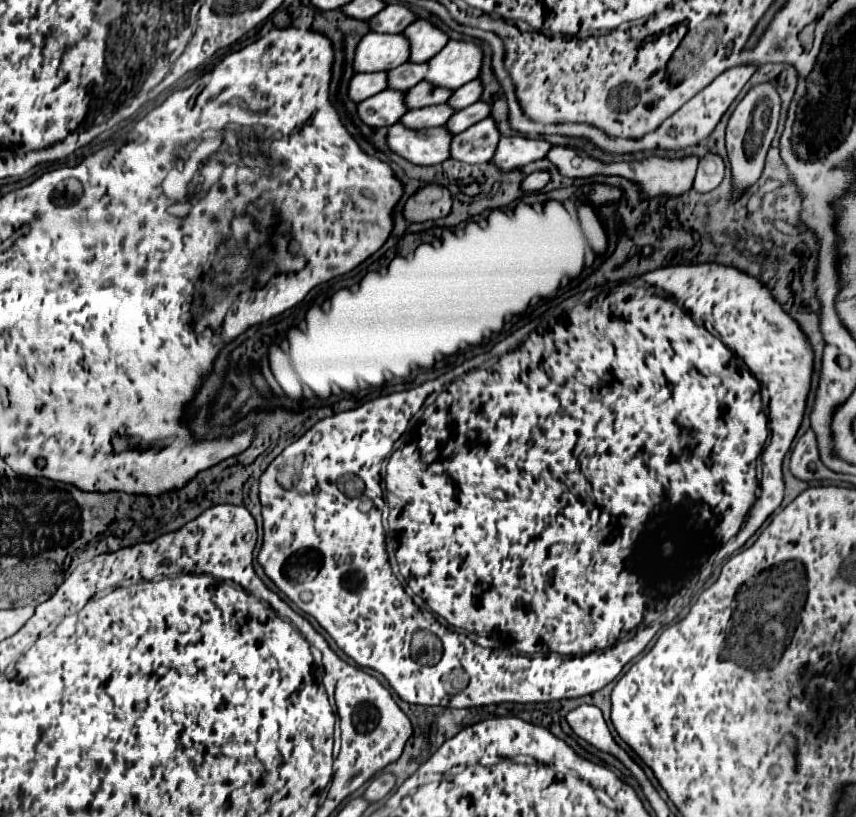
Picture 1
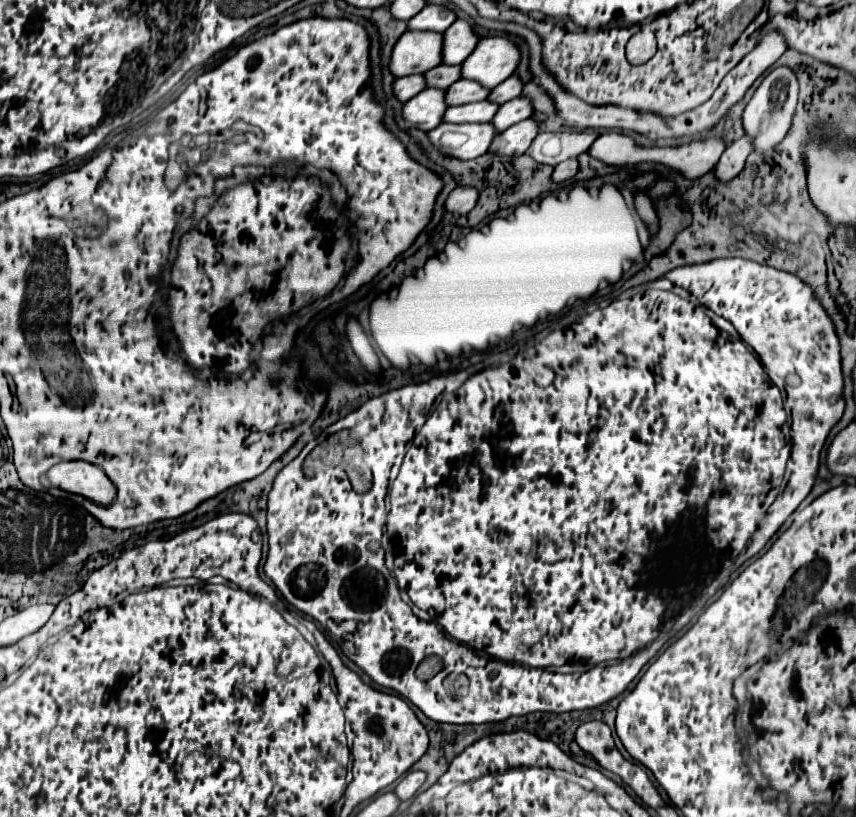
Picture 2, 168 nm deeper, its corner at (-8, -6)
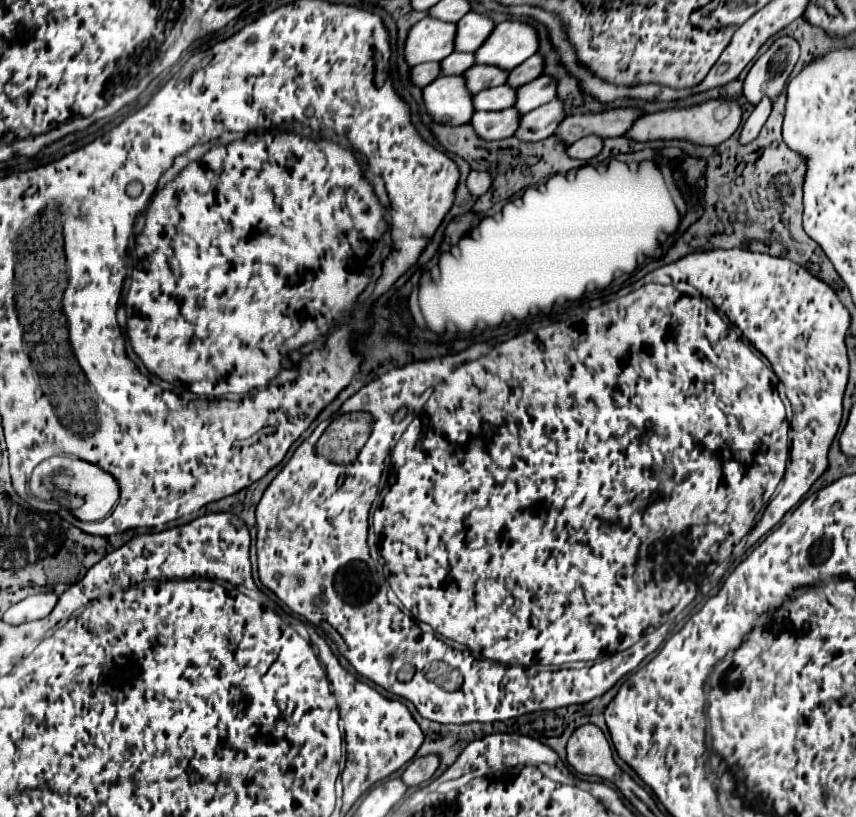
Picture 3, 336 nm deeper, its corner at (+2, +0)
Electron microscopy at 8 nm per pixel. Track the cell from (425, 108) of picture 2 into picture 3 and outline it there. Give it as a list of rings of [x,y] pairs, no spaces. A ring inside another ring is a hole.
[[[441,76],[423,88],[427,112],[439,124],[469,124],[473,108],[473,94],[467,90],[467,80],[461,76]]]

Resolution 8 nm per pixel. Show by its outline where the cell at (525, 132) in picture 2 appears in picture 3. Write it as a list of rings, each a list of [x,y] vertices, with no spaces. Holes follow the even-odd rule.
[[[555,98],[543,106],[535,108],[533,112],[523,114],[521,126],[515,136],[521,140],[527,140],[527,142],[543,140],[543,138],[555,134],[555,130],[559,128],[559,122],[563,122],[565,116],[567,114],[563,108],[563,100]]]

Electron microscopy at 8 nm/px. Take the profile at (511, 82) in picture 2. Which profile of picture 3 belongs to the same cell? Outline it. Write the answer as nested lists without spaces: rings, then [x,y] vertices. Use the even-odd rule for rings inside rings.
[[[535,54],[531,56],[529,60],[525,60],[521,66],[513,68],[511,74],[509,74],[509,84],[511,86],[523,86],[535,78],[539,78],[543,74],[543,68],[545,68],[545,62],[543,62],[543,56],[541,54]]]

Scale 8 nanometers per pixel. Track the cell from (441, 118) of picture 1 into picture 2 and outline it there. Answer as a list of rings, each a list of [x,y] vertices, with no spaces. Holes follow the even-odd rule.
[[[487,100],[483,102],[473,102],[473,104],[463,104],[463,106],[455,106],[455,108],[447,108],[443,122],[445,124],[477,124],[477,122],[489,122],[495,112],[497,112],[497,104],[491,104]]]

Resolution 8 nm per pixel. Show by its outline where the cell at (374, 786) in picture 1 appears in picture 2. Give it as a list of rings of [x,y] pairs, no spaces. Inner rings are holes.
[[[409,772],[407,776],[401,778],[401,782],[395,786],[393,792],[397,794],[399,800],[409,800],[409,798],[413,798],[417,794],[419,786],[423,784],[423,780],[425,780],[423,772]]]

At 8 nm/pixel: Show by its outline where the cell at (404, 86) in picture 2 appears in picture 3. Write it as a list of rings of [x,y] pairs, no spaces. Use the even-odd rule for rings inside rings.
[[[439,62],[419,64],[419,66],[413,66],[411,74],[413,74],[413,82],[423,88],[423,86],[431,84],[431,82],[441,74],[441,66],[439,66]]]

